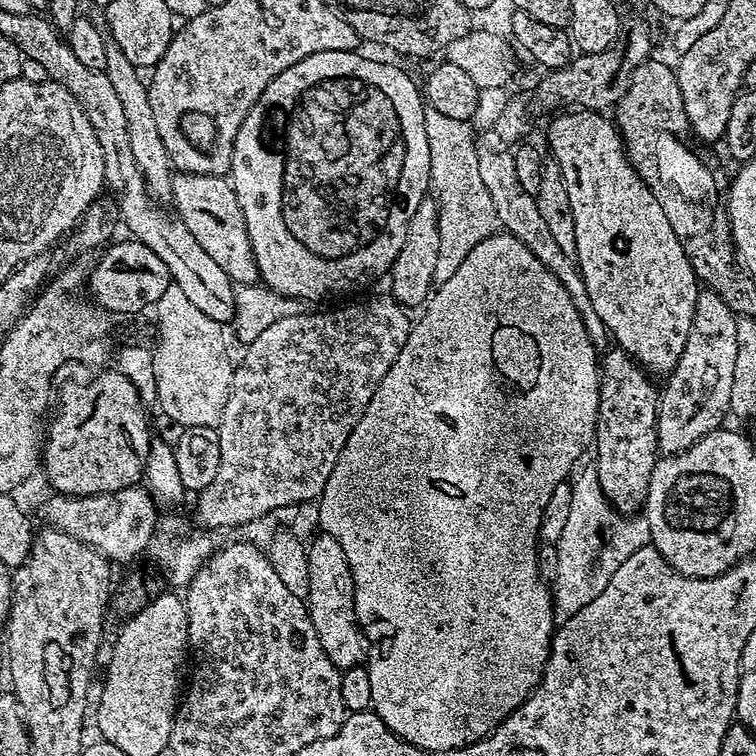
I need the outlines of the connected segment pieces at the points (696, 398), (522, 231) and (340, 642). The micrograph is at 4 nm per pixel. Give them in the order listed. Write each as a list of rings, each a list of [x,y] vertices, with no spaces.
[[[699,289],[696,295],[694,322],[678,366],[668,374],[657,407],[657,449],[663,455],[684,452],[708,433],[725,423],[731,408],[730,393],[738,358],[738,317],[712,289]]]
[[[484,148],[478,158],[478,170],[482,173],[482,183],[486,185],[486,190],[490,198],[494,198],[494,210],[499,227],[503,231],[509,232],[522,246],[526,246],[528,255],[533,256],[539,264],[546,266],[554,280],[562,282],[570,294],[572,304],[578,306],[578,314],[582,314],[582,322],[586,326],[586,334],[590,342],[597,350],[604,350],[609,347],[610,337],[602,318],[594,314],[594,306],[590,306],[590,297],[586,294],[586,282],[580,277],[579,267],[571,256],[562,254],[562,249],[558,247],[558,242],[552,236],[549,228],[546,226],[542,213],[538,210],[538,202],[535,195],[526,190],[522,190],[522,181],[518,179],[514,167],[514,155],[511,151],[500,150],[504,152],[495,152],[492,148]]]
[[[323,534],[317,537],[306,548],[310,570],[310,590],[306,597],[309,618],[332,665],[341,670],[359,668],[366,660],[366,641],[354,614],[354,582],[350,566],[346,554],[342,554],[342,546],[338,546],[334,538]]]

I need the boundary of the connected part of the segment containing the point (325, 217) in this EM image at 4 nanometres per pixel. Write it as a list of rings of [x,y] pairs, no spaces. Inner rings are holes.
[[[359,51],[319,52],[290,66],[290,70],[282,70],[282,74],[278,74],[278,78],[274,78],[274,82],[270,82],[270,86],[262,90],[258,102],[250,106],[238,130],[238,138],[234,138],[230,183],[238,198],[238,206],[242,206],[260,280],[265,288],[303,302],[324,300],[327,296],[344,296],[355,288],[366,287],[383,272],[385,275],[391,269],[394,258],[398,258],[402,242],[406,242],[406,226],[410,226],[410,217],[430,192],[430,142],[426,142],[424,125],[426,104],[417,81],[415,84],[402,69],[395,68],[392,64],[383,64],[380,60],[360,55]]]

